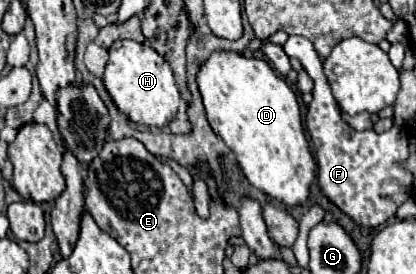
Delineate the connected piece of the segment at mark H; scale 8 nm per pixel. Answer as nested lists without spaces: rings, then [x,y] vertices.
[[[118,40],[110,46],[108,52],[110,58],[102,80],[118,110],[124,112],[134,124],[148,128],[164,128],[182,104],[182,96],[168,62],[148,42],[140,44],[134,40]]]

